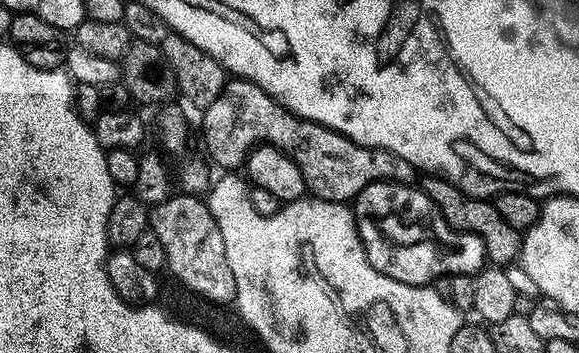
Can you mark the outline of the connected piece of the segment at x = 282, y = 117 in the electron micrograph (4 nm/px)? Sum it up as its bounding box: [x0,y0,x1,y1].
[201,80,416,203]

